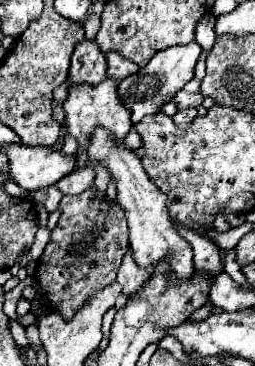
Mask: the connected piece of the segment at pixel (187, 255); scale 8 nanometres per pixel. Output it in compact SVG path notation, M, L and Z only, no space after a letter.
M96 127L96 131L92 133L92 143L88 143L88 165L104 165L110 173L110 179L116 185L116 203L126 213L130 229L130 247L134 251L136 263L140 267L148 267L166 257L172 271L176 271L180 279L190 279L194 273L192 247L174 231L166 209L166 195L148 179L148 173L144 171L140 157L136 157L132 149L126 149L120 139L112 139L108 131Z

